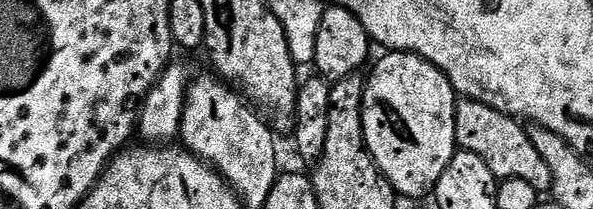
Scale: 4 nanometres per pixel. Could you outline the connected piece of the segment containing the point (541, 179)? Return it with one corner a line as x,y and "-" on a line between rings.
462,97
456,102
456,141
461,150
476,153
476,157
480,157
480,161
484,161
488,169
492,169
495,179
528,181
532,189
540,193
549,192
552,173
548,173
544,157
536,153
527,128
519,120
512,119
480,101

